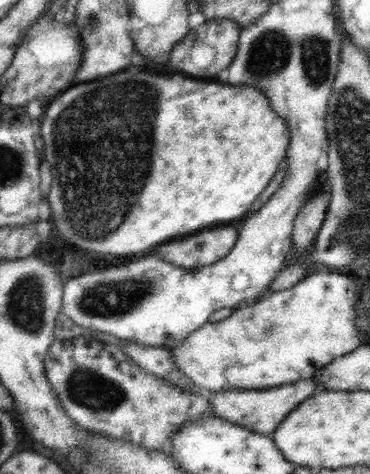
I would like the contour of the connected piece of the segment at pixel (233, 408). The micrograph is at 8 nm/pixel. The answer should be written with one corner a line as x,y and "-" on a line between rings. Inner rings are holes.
315,375
306,380
300,380
291,384
283,384
266,388
264,390
222,390
207,393
211,415
215,419
226,420
250,431
272,437
273,431
280,425
280,422
288,415
289,411
304,401
316,390
324,389
321,383
315,381

